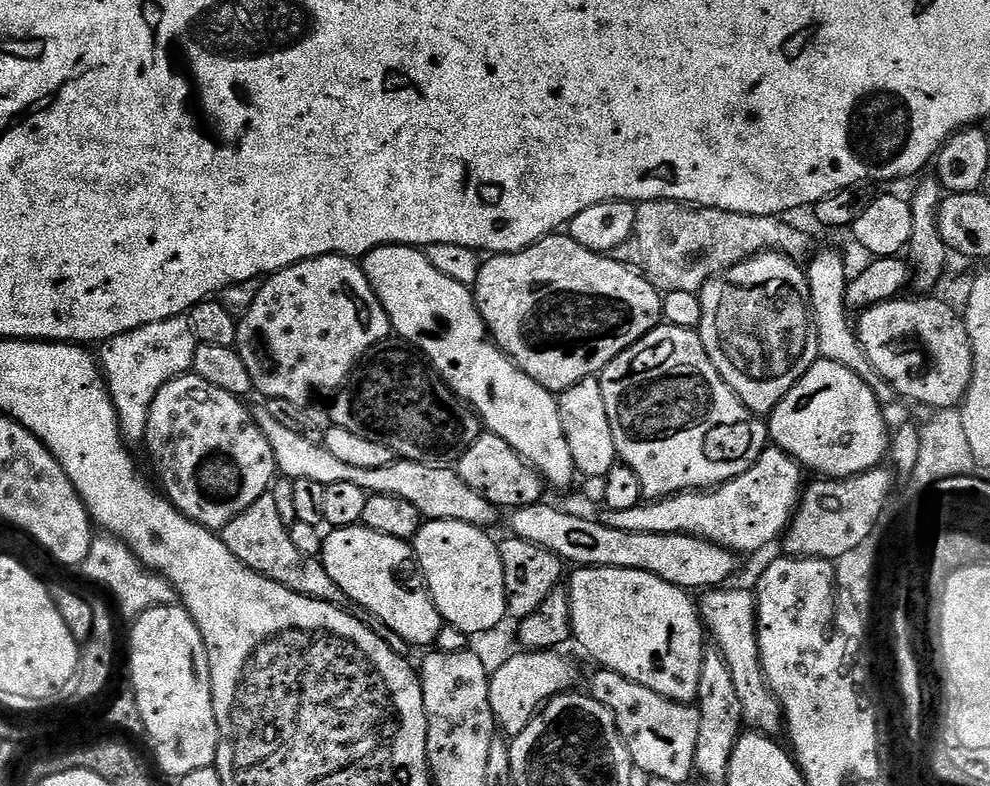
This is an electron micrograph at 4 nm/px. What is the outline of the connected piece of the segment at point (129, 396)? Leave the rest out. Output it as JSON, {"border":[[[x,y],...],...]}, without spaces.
{"border":[[[187,315],[150,322],[150,326],[138,326],[138,330],[130,330],[104,341],[98,359],[116,413],[120,416],[120,431],[124,433],[125,441],[144,440],[150,422],[150,406],[154,398],[158,398],[158,390],[171,380],[192,372],[197,343]]]}

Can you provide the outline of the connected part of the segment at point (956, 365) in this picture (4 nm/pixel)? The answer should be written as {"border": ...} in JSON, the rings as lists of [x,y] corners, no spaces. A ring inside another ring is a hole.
{"border":[[[897,298],[887,300],[881,304],[875,304],[872,308],[863,309],[858,316],[858,335],[860,337],[860,345],[866,350],[866,354],[870,358],[870,362],[874,366],[874,370],[878,370],[878,374],[882,374],[882,378],[886,378],[891,384],[892,389],[901,397],[904,396],[908,400],[917,400],[920,404],[925,404],[928,408],[936,408],[934,410],[952,410],[957,406],[963,405],[964,396],[968,392],[968,387],[972,382],[972,371],[974,370],[974,354],[972,353],[972,343],[968,337],[968,327],[964,325],[963,315],[959,311],[956,312],[944,300],[928,300],[932,298],[916,298],[920,300],[904,300],[905,298]]]}

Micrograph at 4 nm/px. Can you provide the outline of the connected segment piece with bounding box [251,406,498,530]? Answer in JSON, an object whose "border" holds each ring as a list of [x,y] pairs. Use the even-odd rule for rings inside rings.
{"border":[[[253,407],[251,414],[262,430],[266,442],[270,442],[274,450],[276,467],[281,477],[291,481],[310,478],[323,484],[354,482],[354,486],[362,486],[362,490],[369,494],[390,494],[405,499],[420,511],[424,520],[466,522],[475,528],[488,530],[498,516],[498,509],[485,496],[478,494],[478,490],[470,490],[470,486],[462,482],[455,467],[396,458],[390,466],[382,466],[378,470],[358,470],[358,466],[346,466],[346,462],[341,462],[334,454],[330,454],[330,450],[326,450],[323,444],[309,442],[307,438],[302,438],[302,434],[294,434],[294,430],[282,426],[282,422],[276,421],[268,413],[267,407]]]}

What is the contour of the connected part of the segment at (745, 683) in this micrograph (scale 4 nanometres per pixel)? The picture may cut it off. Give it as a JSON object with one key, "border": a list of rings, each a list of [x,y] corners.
{"border":[[[721,586],[703,593],[698,600],[698,615],[707,631],[716,639],[715,647],[726,658],[730,674],[734,677],[734,687],[742,702],[744,722],[749,729],[765,734],[781,731],[784,712],[780,702],[772,693],[772,687],[764,677],[764,667],[760,661],[760,647],[756,633],[756,598],[744,588]]]}

